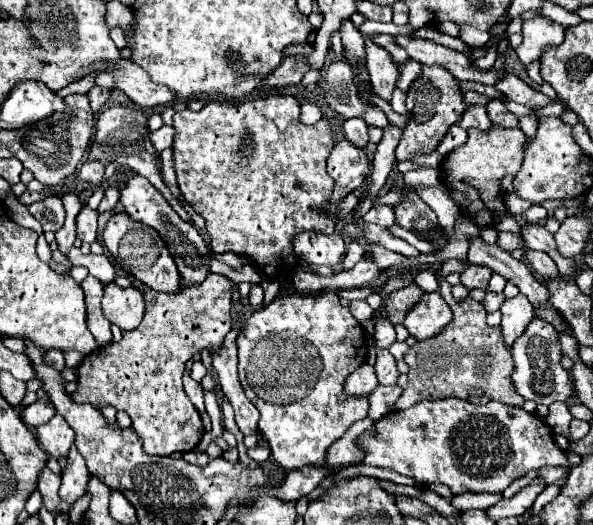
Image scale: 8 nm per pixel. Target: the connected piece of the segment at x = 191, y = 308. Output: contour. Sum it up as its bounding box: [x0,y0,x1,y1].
[73,273,235,455]

